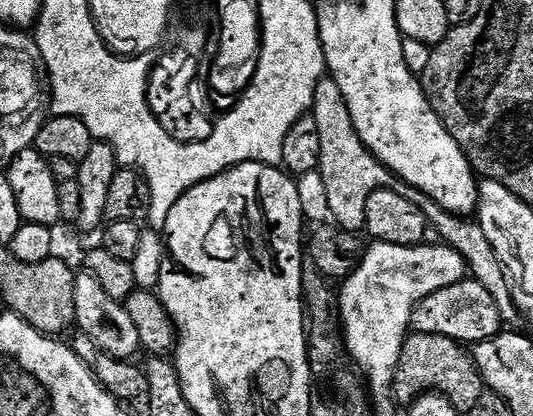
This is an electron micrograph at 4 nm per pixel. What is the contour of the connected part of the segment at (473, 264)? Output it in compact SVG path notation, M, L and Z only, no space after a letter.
M328 76L321 79L315 88L311 117L319 128L319 169L323 176L323 185L327 188L327 200L331 204L331 219L342 230L354 232L364 231L367 216L367 200L371 200L371 192L393 189L403 196L429 221L430 227L439 232L442 243L450 246L463 256L466 267L478 282L492 283L495 259L491 240L487 240L487 232L483 232L481 223L468 217L447 212L431 196L419 192L409 186L402 178L394 177L388 168L371 153L359 140L359 132L355 132L355 120L351 120L351 111L347 108L347 100L343 100L343 92L339 92L339 84Z

